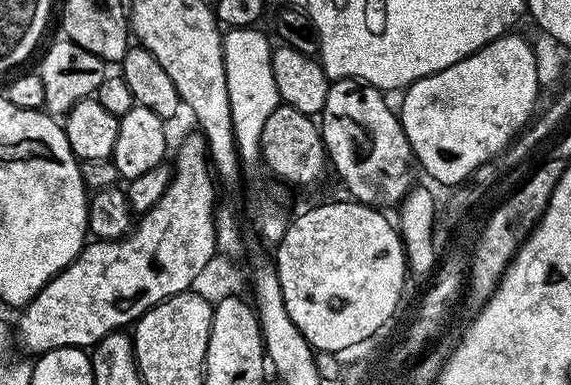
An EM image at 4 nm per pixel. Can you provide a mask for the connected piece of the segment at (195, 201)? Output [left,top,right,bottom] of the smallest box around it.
[16,133,217,357]

